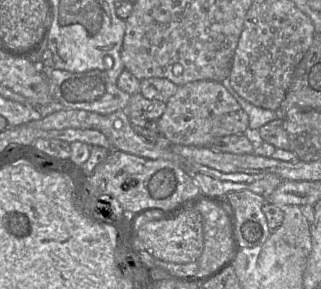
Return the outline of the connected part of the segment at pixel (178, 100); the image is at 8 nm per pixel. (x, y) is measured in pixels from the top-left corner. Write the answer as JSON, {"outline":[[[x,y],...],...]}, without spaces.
{"outline":[[[200,80],[178,86],[176,93],[166,102],[166,109],[156,121],[161,138],[171,144],[206,147],[221,136],[249,133],[249,118],[221,82]]]}

